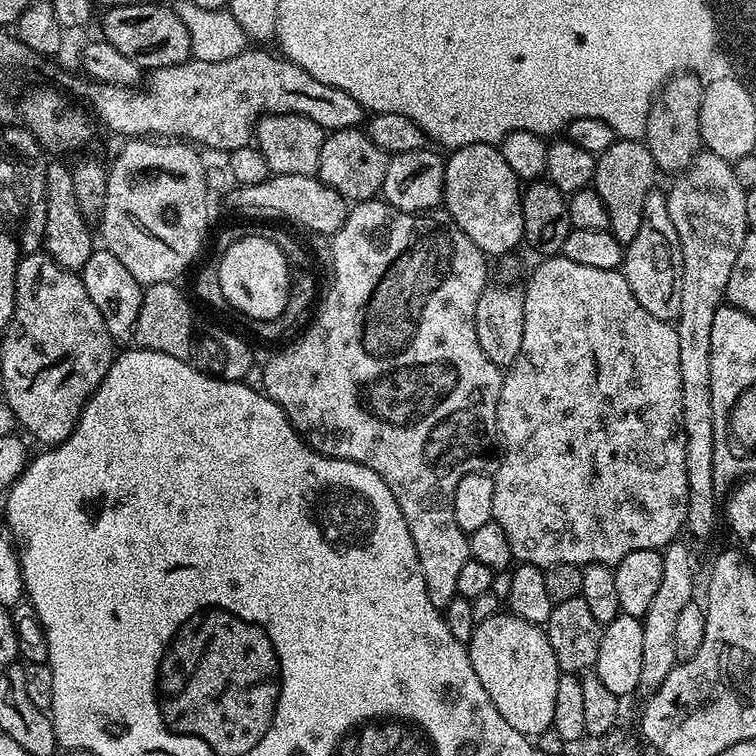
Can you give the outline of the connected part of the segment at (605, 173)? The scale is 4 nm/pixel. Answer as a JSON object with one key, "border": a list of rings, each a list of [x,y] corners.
{"border":[[[618,138],[607,150],[596,156],[591,187],[595,188],[598,198],[602,198],[602,206],[606,206],[608,211],[607,229],[620,244],[627,246],[634,242],[634,234],[638,234],[638,226],[642,226],[646,198],[657,187],[656,176],[658,177],[656,163],[643,139]]]}

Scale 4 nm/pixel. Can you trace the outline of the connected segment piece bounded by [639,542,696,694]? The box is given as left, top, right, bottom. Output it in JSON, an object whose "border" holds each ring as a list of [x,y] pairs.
{"border":[[[673,542],[662,552],[662,582],[654,599],[650,601],[650,610],[642,617],[644,629],[642,630],[642,678],[639,691],[644,694],[657,692],[666,682],[666,674],[674,670],[678,663],[674,650],[674,629],[678,613],[687,604],[693,603],[692,591],[696,588],[696,580],[692,577],[692,552],[681,542]]]}

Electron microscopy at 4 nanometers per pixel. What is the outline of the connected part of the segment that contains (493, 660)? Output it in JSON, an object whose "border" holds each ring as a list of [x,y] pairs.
{"border":[[[497,614],[477,624],[472,641],[466,645],[470,666],[482,682],[482,690],[490,694],[498,714],[521,734],[537,738],[552,727],[554,698],[562,675],[547,631],[511,614]]]}

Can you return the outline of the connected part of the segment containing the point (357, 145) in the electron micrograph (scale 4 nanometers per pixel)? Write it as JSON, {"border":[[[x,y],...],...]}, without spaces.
{"border":[[[359,127],[338,128],[329,131],[324,137],[316,176],[349,202],[374,200],[381,195],[384,187],[389,159],[388,153],[378,150],[378,146],[370,142],[367,131]]]}

